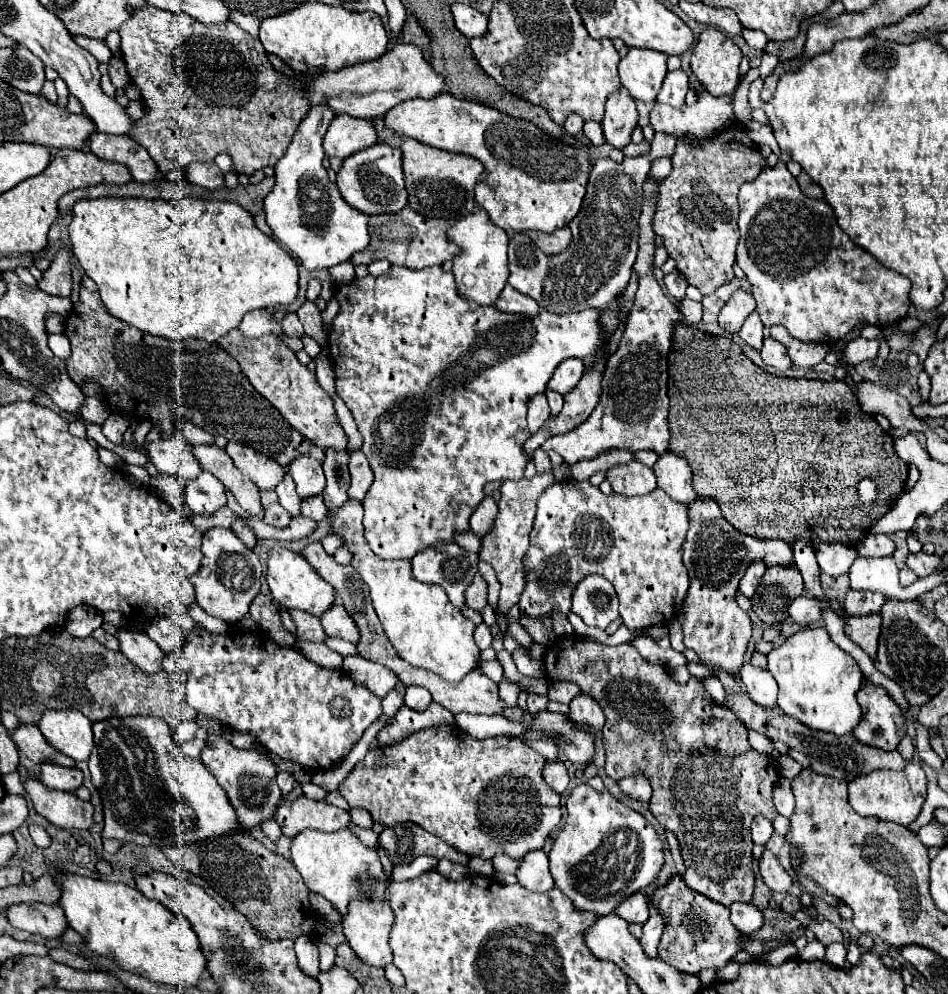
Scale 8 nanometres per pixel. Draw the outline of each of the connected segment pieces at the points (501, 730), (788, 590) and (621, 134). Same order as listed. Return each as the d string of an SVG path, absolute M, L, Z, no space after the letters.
M529 708L528 714L521 722L513 722L513 720L509 720L505 716L487 716L487 714L465 714L465 712L461 712L461 714L455 714L455 724L463 732L467 732L469 736L473 736L473 738L489 738L489 736L503 736L503 734L507 734L507 736L519 736L519 734L525 732L525 726L529 726L531 716L533 714L529 712Z
M795 564L771 566L765 570L761 586L753 600L755 614L767 624L781 624L787 618L789 604L803 594L803 578Z
M625 88L609 96L601 126L607 144L611 144L613 148L621 150L631 142L631 132L637 126L637 108Z

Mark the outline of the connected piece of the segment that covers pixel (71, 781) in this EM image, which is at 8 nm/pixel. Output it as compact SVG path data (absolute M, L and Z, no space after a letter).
M43 764L41 772L35 774L39 780L43 780L49 788L71 792L83 784L83 772L79 768L65 768L55 764Z

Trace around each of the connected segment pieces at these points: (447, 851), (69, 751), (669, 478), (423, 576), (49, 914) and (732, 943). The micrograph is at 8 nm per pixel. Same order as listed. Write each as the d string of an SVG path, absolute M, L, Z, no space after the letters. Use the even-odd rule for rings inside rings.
M411 822L385 828L379 836L379 844L383 848L387 848L391 860L393 860L393 866L409 864L419 854L435 856L439 860L449 858L459 864L467 864L467 860L469 860L465 854L459 854L455 848L445 844L441 838L433 836L419 824L411 824Z
M49 710L39 722L45 740L77 764L87 760L93 748L91 722L79 710Z
M671 452L661 454L659 460L653 466L653 472L657 476L657 488L665 490L675 502L689 504L697 498L693 486L691 486L691 468L685 458L679 458Z
M455 542L441 544L441 548L429 548L429 552L419 552L417 556L413 556L411 564L413 564L413 576L419 582L441 586L457 610L465 608L467 588L463 586L469 586L465 582L473 580L473 574L477 574L479 564L479 556L475 552L465 552ZM447 556L459 556L459 558L445 560Z
M13 904L5 908L5 918L13 928L45 938L59 938L67 928L65 916L57 904Z
M679 874L671 876L671 880L657 888L655 892L649 894L649 904L655 906L661 914L661 918L665 920L665 932L661 936L661 942L659 942L659 958L667 964L671 964L675 970L683 972L683 974L699 974L701 970L705 968L723 968L727 964L733 962L735 954L743 950L741 946L741 940L743 940L743 934L737 932L737 928L731 924L729 920L729 908L717 904L715 900L709 900L707 896L701 896L699 892L693 892Z

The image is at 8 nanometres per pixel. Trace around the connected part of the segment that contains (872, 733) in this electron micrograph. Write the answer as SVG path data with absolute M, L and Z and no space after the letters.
M865 682L857 692L857 702L863 710L863 720L853 730L857 740L887 750L887 732L897 732L899 738L907 736L907 720L903 710L893 702L883 686Z

